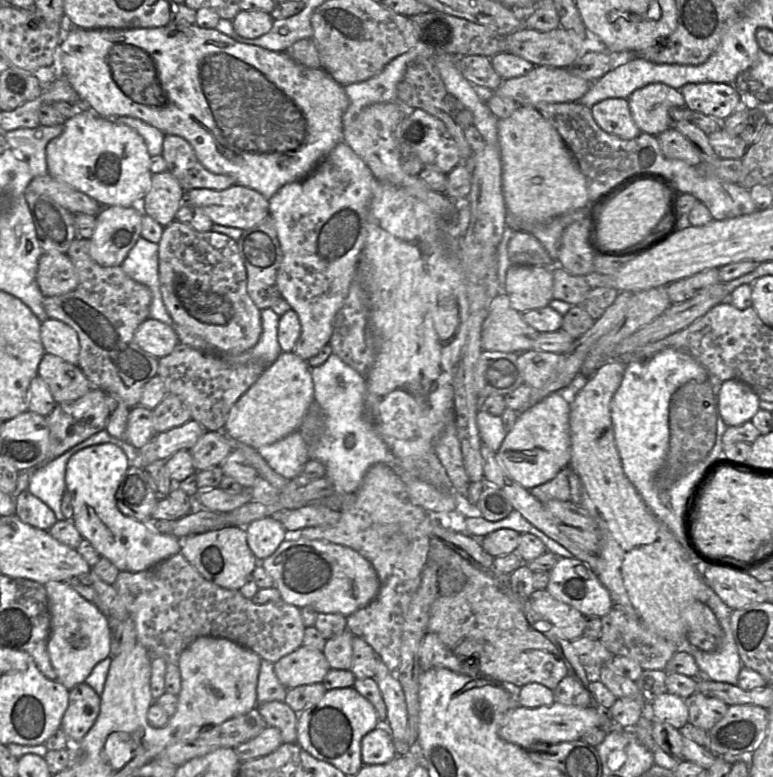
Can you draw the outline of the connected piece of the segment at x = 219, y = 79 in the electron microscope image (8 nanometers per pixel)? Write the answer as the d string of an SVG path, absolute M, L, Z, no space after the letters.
M194 24L132 29L83 29L72 27L63 34L59 45L64 75L86 106L101 117L127 116L142 120L165 135L184 138L193 148L199 162L210 172L233 177L236 184L252 188L269 200L282 186L309 176L318 164L343 141L343 115L349 99L344 86L323 68L308 68L293 60L286 52L275 52L259 46L237 42L216 28L200 28Z

